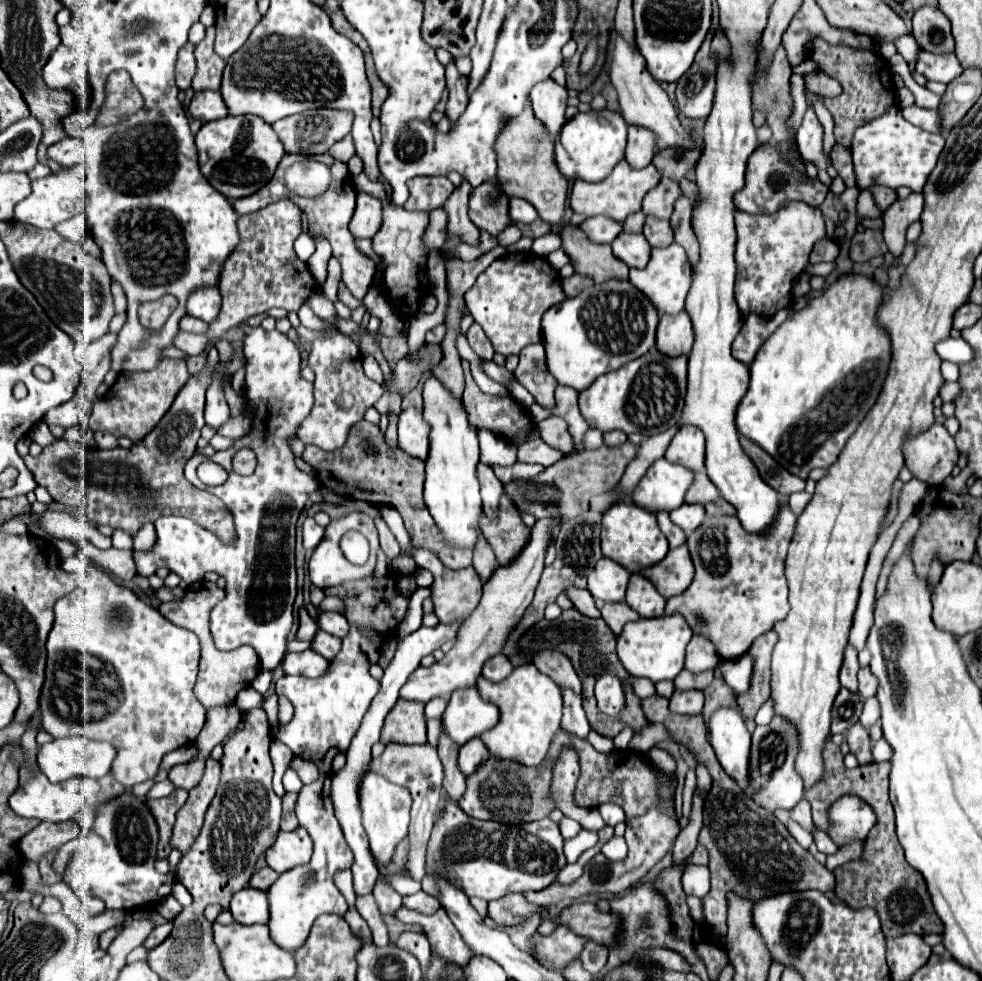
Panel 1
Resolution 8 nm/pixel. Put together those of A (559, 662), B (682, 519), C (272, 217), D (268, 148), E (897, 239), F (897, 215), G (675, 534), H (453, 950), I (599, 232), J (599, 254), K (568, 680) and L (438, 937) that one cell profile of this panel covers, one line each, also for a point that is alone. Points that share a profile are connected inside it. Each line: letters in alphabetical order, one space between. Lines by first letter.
A K
B
C
D
E F
G
H L
I
J

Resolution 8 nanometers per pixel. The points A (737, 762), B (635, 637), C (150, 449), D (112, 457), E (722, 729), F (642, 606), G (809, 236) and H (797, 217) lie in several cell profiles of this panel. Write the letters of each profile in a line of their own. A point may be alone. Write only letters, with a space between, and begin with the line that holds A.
A E
B
C D
F
G H

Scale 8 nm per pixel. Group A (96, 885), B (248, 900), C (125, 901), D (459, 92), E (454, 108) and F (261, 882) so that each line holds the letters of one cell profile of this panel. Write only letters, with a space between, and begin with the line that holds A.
A C
B
D E
F

